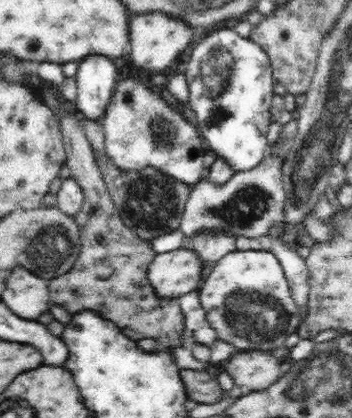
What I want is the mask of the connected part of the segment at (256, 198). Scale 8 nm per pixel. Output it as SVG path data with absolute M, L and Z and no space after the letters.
M268 153L258 166L236 172L222 185L207 183L206 178L200 180L192 186L191 194L186 200L179 230L184 233L186 239L198 233L200 229L220 229L229 231L232 235L242 235L250 239L266 235L274 223L285 219L283 163L282 156Z

